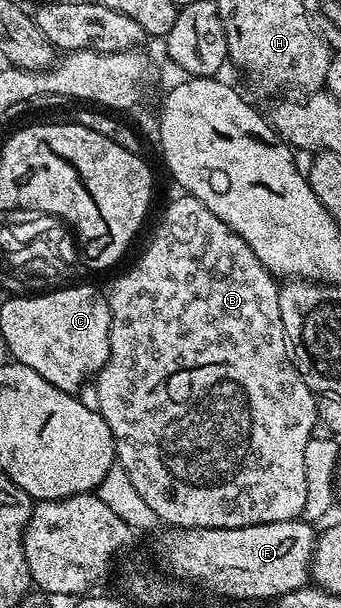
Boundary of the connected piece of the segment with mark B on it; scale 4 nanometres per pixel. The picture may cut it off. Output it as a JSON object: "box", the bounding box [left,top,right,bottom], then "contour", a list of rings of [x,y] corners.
{"box":[97,194,317,528],"contour":[[[183,194],[180,197],[180,200],[173,201],[164,210],[163,221],[160,222],[159,229],[156,230],[155,237],[151,240],[151,245],[144,250],[143,257],[124,276],[116,278],[115,285],[112,286],[111,292],[109,291],[107,296],[107,305],[111,311],[111,329],[109,330],[111,353],[105,362],[105,366],[97,374],[97,381],[99,380],[99,404],[97,403],[97,410],[105,418],[105,422],[115,439],[115,455],[118,467],[127,471],[129,482],[133,482],[133,486],[137,486],[137,494],[141,494],[141,498],[145,498],[145,503],[149,505],[149,510],[153,510],[153,514],[157,514],[160,521],[164,525],[167,523],[167,526],[174,526],[176,528],[244,528],[254,524],[268,524],[269,522],[285,522],[286,520],[300,519],[303,516],[305,494],[307,493],[305,446],[313,438],[313,433],[316,431],[314,428],[317,428],[317,417],[315,415],[317,396],[313,389],[303,381],[303,375],[295,369],[295,364],[291,360],[287,335],[283,329],[281,310],[279,309],[280,285],[277,283],[276,277],[272,276],[271,271],[263,265],[261,258],[257,258],[257,254],[253,254],[253,250],[249,250],[249,242],[245,242],[245,238],[241,238],[228,224],[221,222],[221,218],[217,218],[217,214],[213,214],[213,210],[209,210],[209,206],[205,206],[198,198],[190,194]]]}

